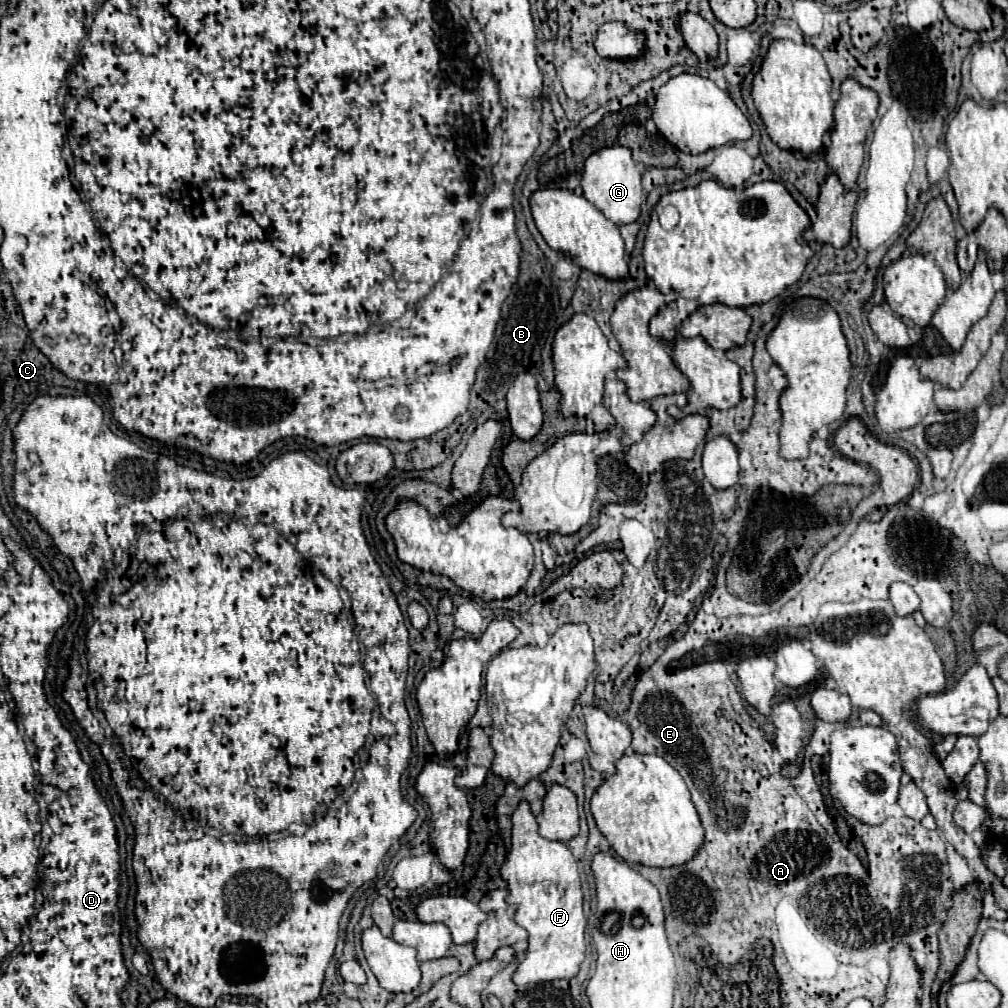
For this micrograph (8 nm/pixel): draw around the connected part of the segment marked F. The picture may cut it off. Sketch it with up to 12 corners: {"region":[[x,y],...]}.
{"region":[[512,815],[500,873],[528,953],[516,985],[576,977],[586,917],[576,859]]}

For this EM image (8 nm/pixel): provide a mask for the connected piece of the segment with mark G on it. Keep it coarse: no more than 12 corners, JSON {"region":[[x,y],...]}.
{"region":[[626,147],[592,153],[584,197],[614,225],[640,217],[640,169]]}

